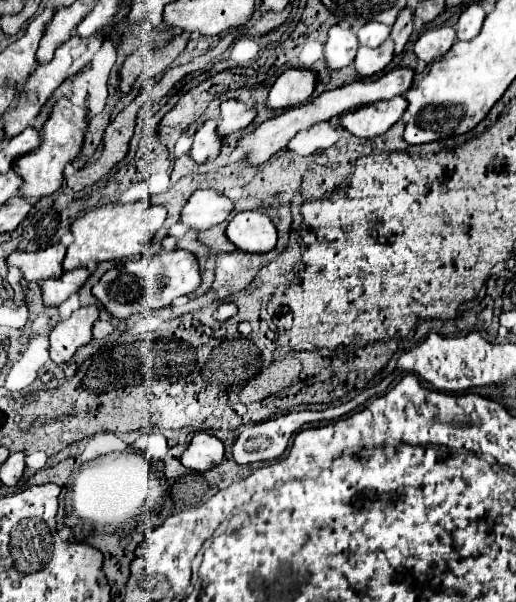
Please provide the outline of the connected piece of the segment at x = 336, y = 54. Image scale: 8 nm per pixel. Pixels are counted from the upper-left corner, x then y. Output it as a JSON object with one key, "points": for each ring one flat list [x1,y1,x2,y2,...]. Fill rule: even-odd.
{"points":[[333,25,329,29,329,39,325,43,325,59,331,69,341,69,353,63,359,49,357,35,349,27]]}

